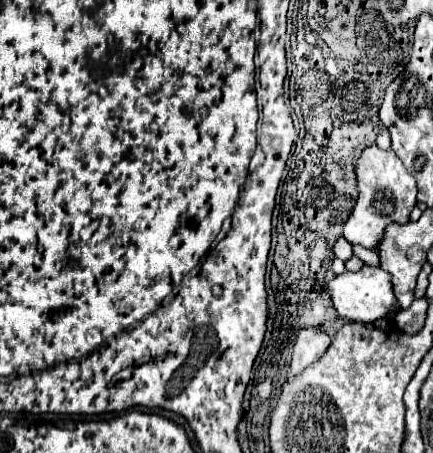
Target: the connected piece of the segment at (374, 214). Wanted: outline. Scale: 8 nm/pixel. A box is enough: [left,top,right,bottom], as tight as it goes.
[342,144,416,250]

